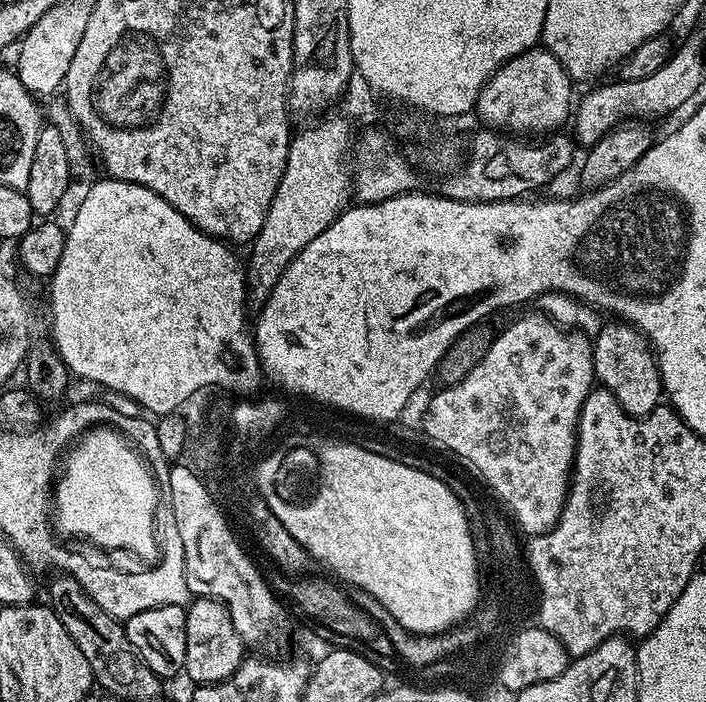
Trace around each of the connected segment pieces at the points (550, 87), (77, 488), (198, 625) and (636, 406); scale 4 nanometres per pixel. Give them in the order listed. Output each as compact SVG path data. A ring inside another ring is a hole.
M530 46L522 54L510 58L510 62L484 83L474 112L492 130L503 130L508 134L552 134L563 129L560 127L564 119L567 121L573 111L572 87L572 77L552 52L543 46Z
M101 426L80 436L67 456L64 473L54 484L55 527L65 537L93 540L100 550L132 552L155 561L161 555L158 534L156 538L158 484L141 453L119 432Z
M197 597L189 603L186 614L185 677L188 676L195 685L228 680L240 668L246 656L246 645L234 628L228 608L220 600Z
M608 322L600 328L600 333L592 340L592 365L596 371L595 379L599 387L610 390L630 416L645 416L661 407L664 383L660 381L660 367L656 365L656 353L648 339L623 322Z

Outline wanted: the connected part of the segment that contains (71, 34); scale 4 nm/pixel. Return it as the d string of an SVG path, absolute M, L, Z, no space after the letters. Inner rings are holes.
M57 2L52 9L30 31L24 33L19 41L20 53L16 56L14 71L26 90L36 98L52 96L64 87L66 70L70 70L70 61L78 51L78 42L82 42L82 34L86 34L86 22L89 9L71 8L64 2Z

